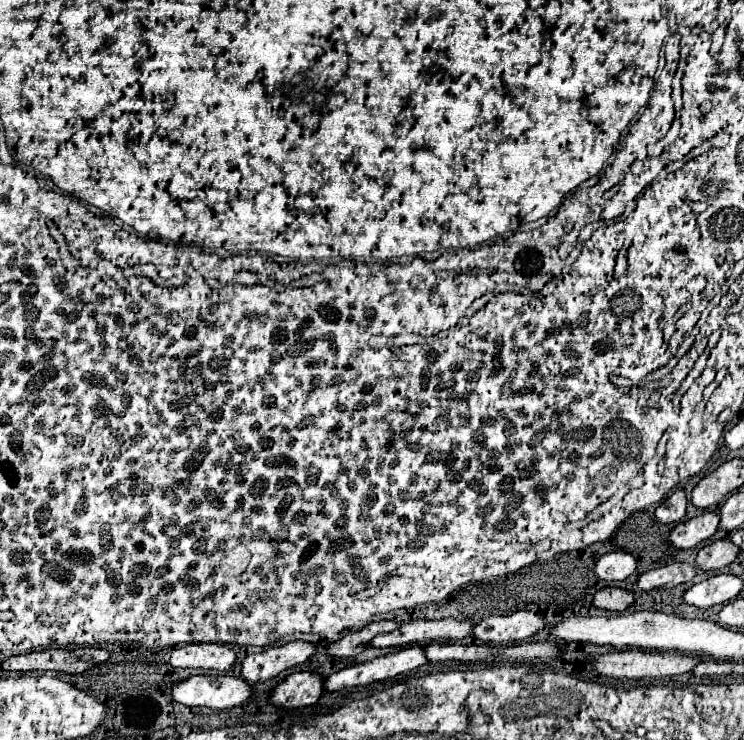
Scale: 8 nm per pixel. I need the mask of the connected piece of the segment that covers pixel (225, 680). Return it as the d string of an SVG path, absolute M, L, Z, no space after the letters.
M189 676L185 680L173 682L171 696L175 702L185 706L207 706L217 710L227 710L241 706L251 696L251 686L243 678L233 676Z

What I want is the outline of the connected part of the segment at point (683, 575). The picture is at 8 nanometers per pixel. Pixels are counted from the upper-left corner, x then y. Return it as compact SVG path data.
M673 562L661 568L653 568L647 570L639 576L637 586L641 590L653 590L653 588L671 588L683 582L689 582L695 576L695 566L689 564L681 564L681 562Z

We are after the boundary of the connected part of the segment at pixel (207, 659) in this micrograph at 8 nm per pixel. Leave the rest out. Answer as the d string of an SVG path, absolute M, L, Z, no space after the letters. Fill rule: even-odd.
M187 644L173 648L169 662L175 668L203 668L227 672L235 662L235 650L223 644Z

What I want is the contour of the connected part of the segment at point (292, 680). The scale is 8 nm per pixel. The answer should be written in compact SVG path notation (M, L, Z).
M315 672L289 674L269 692L269 702L277 708L291 710L315 704L323 692L323 678Z

